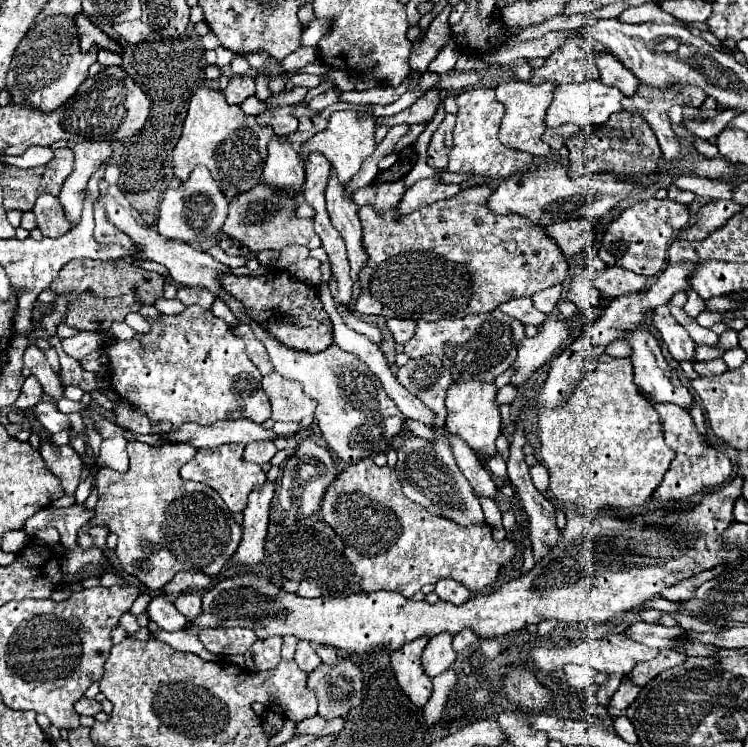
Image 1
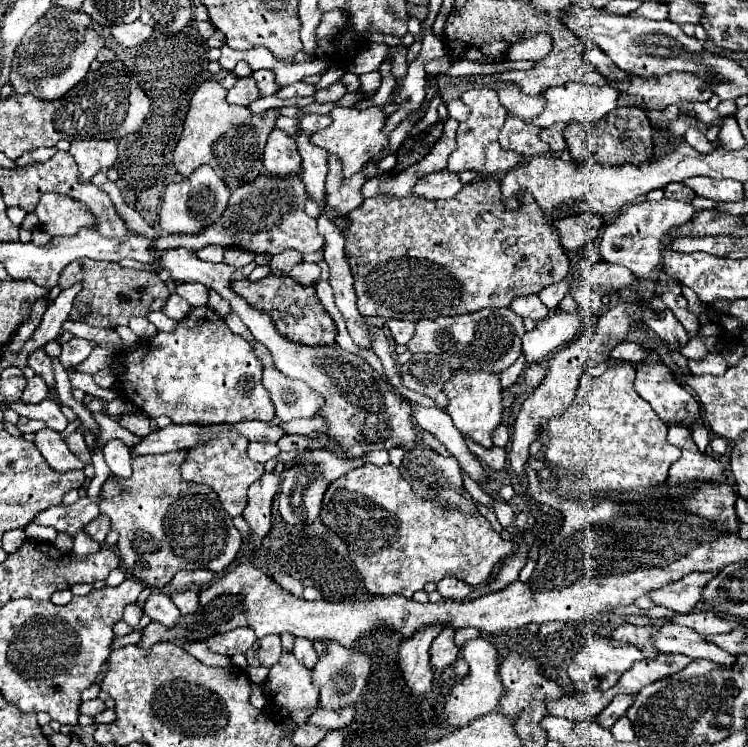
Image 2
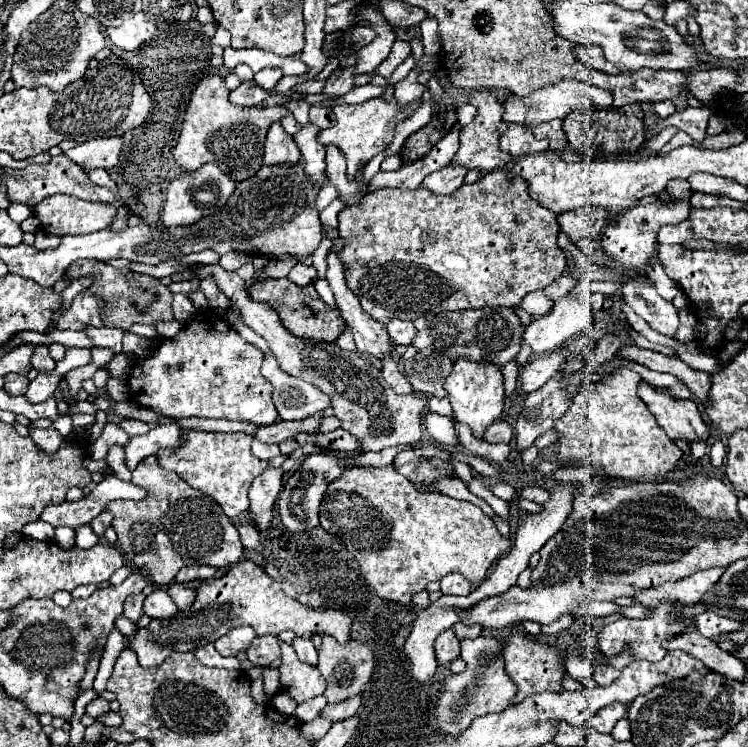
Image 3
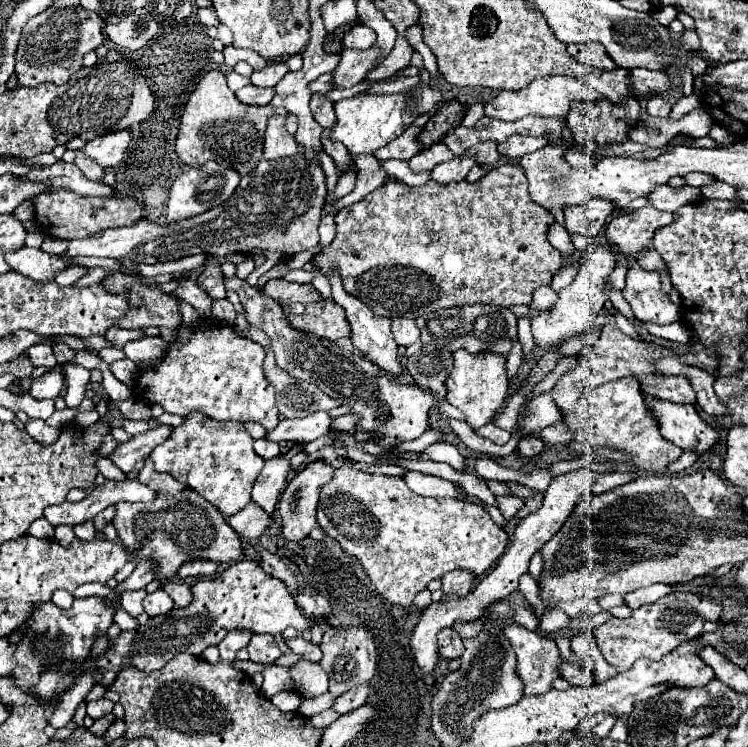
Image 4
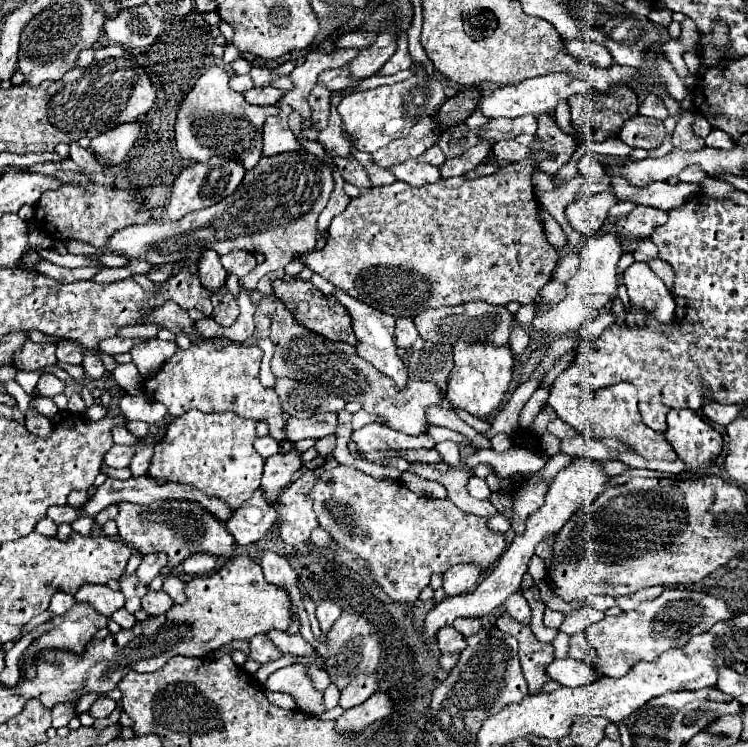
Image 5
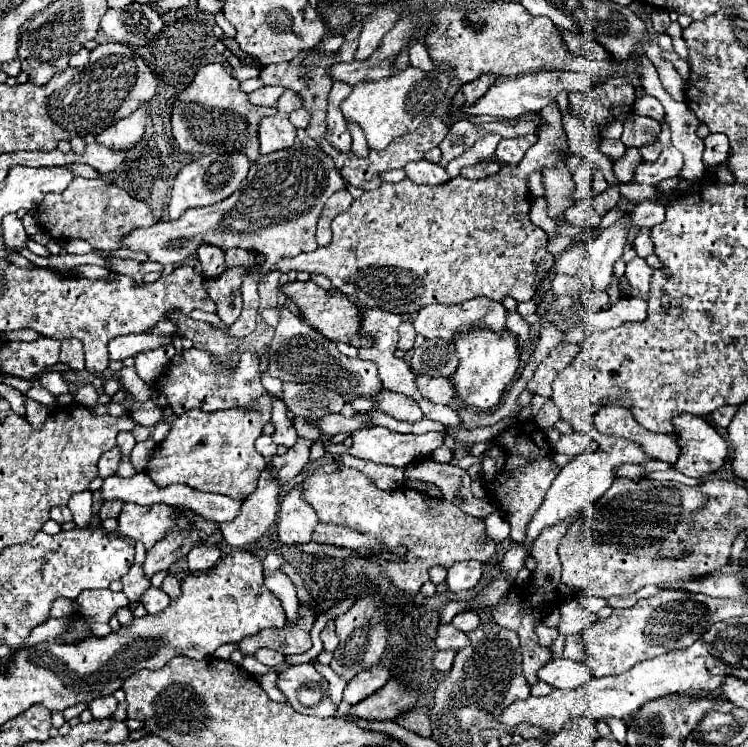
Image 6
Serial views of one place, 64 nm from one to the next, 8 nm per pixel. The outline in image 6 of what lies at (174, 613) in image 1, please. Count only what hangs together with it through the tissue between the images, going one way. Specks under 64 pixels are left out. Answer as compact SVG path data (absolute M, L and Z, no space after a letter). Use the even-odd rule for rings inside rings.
M150 586L150 588L144 592L144 596L142 596L140 602L144 604L144 608L146 608L148 614L158 614L158 612L162 612L162 610L170 604L170 598L168 598L168 594L162 592L162 588Z

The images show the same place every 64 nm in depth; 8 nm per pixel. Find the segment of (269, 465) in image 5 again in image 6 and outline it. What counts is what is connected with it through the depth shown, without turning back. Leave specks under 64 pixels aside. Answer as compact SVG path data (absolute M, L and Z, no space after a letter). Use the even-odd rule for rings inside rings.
M298 438L298 442L284 454L284 456L274 456L270 462L274 466L274 472L278 474L278 480L282 484L286 484L288 480L296 478L302 468L308 464L310 460L310 446L312 446L312 440L306 440L306 438Z

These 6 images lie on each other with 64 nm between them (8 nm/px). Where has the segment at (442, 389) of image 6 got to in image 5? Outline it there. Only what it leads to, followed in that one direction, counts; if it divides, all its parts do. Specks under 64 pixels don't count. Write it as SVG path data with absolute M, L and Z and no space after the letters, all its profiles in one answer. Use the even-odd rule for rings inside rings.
M276 300L270 340L274 344L274 356L272 356L274 376L314 382L322 386L326 392L344 398L346 402L350 400L360 402L366 412L384 416L390 428L402 430L410 436L422 434L422 428L426 424L426 408L432 404L440 404L444 400L444 392L438 388L438 384L424 382L424 380L414 380L408 386L408 390L398 392L392 380L388 380L388 376L376 372L376 368L372 368L372 364L362 360L358 354L348 356L342 350L338 350L338 346L332 340L300 326L292 316L292 312L280 300Z

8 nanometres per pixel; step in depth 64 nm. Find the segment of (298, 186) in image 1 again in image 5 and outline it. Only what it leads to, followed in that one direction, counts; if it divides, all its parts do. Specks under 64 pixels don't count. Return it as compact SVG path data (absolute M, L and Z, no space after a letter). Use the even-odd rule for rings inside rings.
M280 112L278 116L270 116L264 122L262 142L264 142L264 156L274 156L300 148L294 132L288 128L286 112Z

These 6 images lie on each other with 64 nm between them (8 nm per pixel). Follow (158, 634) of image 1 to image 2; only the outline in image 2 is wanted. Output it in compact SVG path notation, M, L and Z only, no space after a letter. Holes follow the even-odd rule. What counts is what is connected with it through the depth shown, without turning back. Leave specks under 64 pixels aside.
M186 642L182 648L184 648L188 654L196 656L196 658L198 658L202 664L206 664L206 666L222 666L222 668L232 666L232 658L214 654L204 642Z

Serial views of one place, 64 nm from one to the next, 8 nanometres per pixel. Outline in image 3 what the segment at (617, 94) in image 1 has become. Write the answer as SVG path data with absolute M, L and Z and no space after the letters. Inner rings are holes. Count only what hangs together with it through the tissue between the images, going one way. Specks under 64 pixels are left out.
M560 80L558 84L548 84L546 88L538 88L528 96L506 94L504 102L504 122L518 122L518 124L540 124L554 118L566 118L574 108L586 108L588 112L598 112L612 106L612 94L608 90L600 90L596 86L588 86L580 80Z

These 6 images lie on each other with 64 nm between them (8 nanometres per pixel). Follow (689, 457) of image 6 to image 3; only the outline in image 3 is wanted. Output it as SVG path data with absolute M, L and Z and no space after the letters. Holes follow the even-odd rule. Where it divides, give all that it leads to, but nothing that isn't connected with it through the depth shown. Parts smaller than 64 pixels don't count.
M640 382L638 396L656 416L660 428L664 428L670 440L708 442L710 430L702 420L694 400L674 400L668 394L664 396L662 392L656 392L648 382Z

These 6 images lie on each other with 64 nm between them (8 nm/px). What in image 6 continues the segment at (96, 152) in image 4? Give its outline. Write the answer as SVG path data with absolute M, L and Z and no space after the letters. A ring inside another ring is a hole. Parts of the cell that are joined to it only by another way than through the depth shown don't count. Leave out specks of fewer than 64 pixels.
M142 104L132 116L108 126L102 134L98 134L96 140L108 148L114 148L114 150L124 150L124 148L132 146L144 134L144 124L148 118L146 112L148 112L148 106Z

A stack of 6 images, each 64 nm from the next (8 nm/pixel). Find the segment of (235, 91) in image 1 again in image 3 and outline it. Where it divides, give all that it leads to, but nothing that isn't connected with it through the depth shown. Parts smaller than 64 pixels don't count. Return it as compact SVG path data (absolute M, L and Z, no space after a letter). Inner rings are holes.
M242 82L236 90L230 92L230 102L238 106L258 106L270 96L270 92L262 90L256 82Z

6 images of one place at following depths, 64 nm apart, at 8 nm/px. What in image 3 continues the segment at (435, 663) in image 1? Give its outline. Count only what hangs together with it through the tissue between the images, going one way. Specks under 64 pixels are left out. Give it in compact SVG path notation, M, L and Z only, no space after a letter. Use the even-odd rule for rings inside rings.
M444 630L436 638L436 658L438 664L450 664L460 656L460 640L452 630Z

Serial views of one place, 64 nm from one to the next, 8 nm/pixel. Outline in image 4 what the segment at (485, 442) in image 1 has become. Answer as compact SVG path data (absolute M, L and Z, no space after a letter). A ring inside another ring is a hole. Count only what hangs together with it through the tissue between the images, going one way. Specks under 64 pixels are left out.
M466 350L454 352L454 368L446 378L446 400L466 414L466 422L472 428L480 428L490 422L502 408L508 396L506 356L500 354L470 354Z

